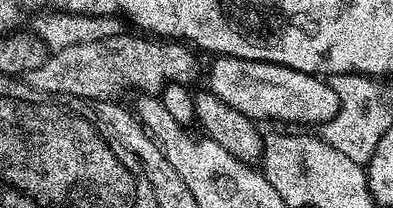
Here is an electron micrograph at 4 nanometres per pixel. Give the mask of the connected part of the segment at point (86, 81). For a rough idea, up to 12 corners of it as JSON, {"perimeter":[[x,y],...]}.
{"perimeter":[[121,33],[51,52],[44,97],[116,101],[195,77],[191,46]]}

